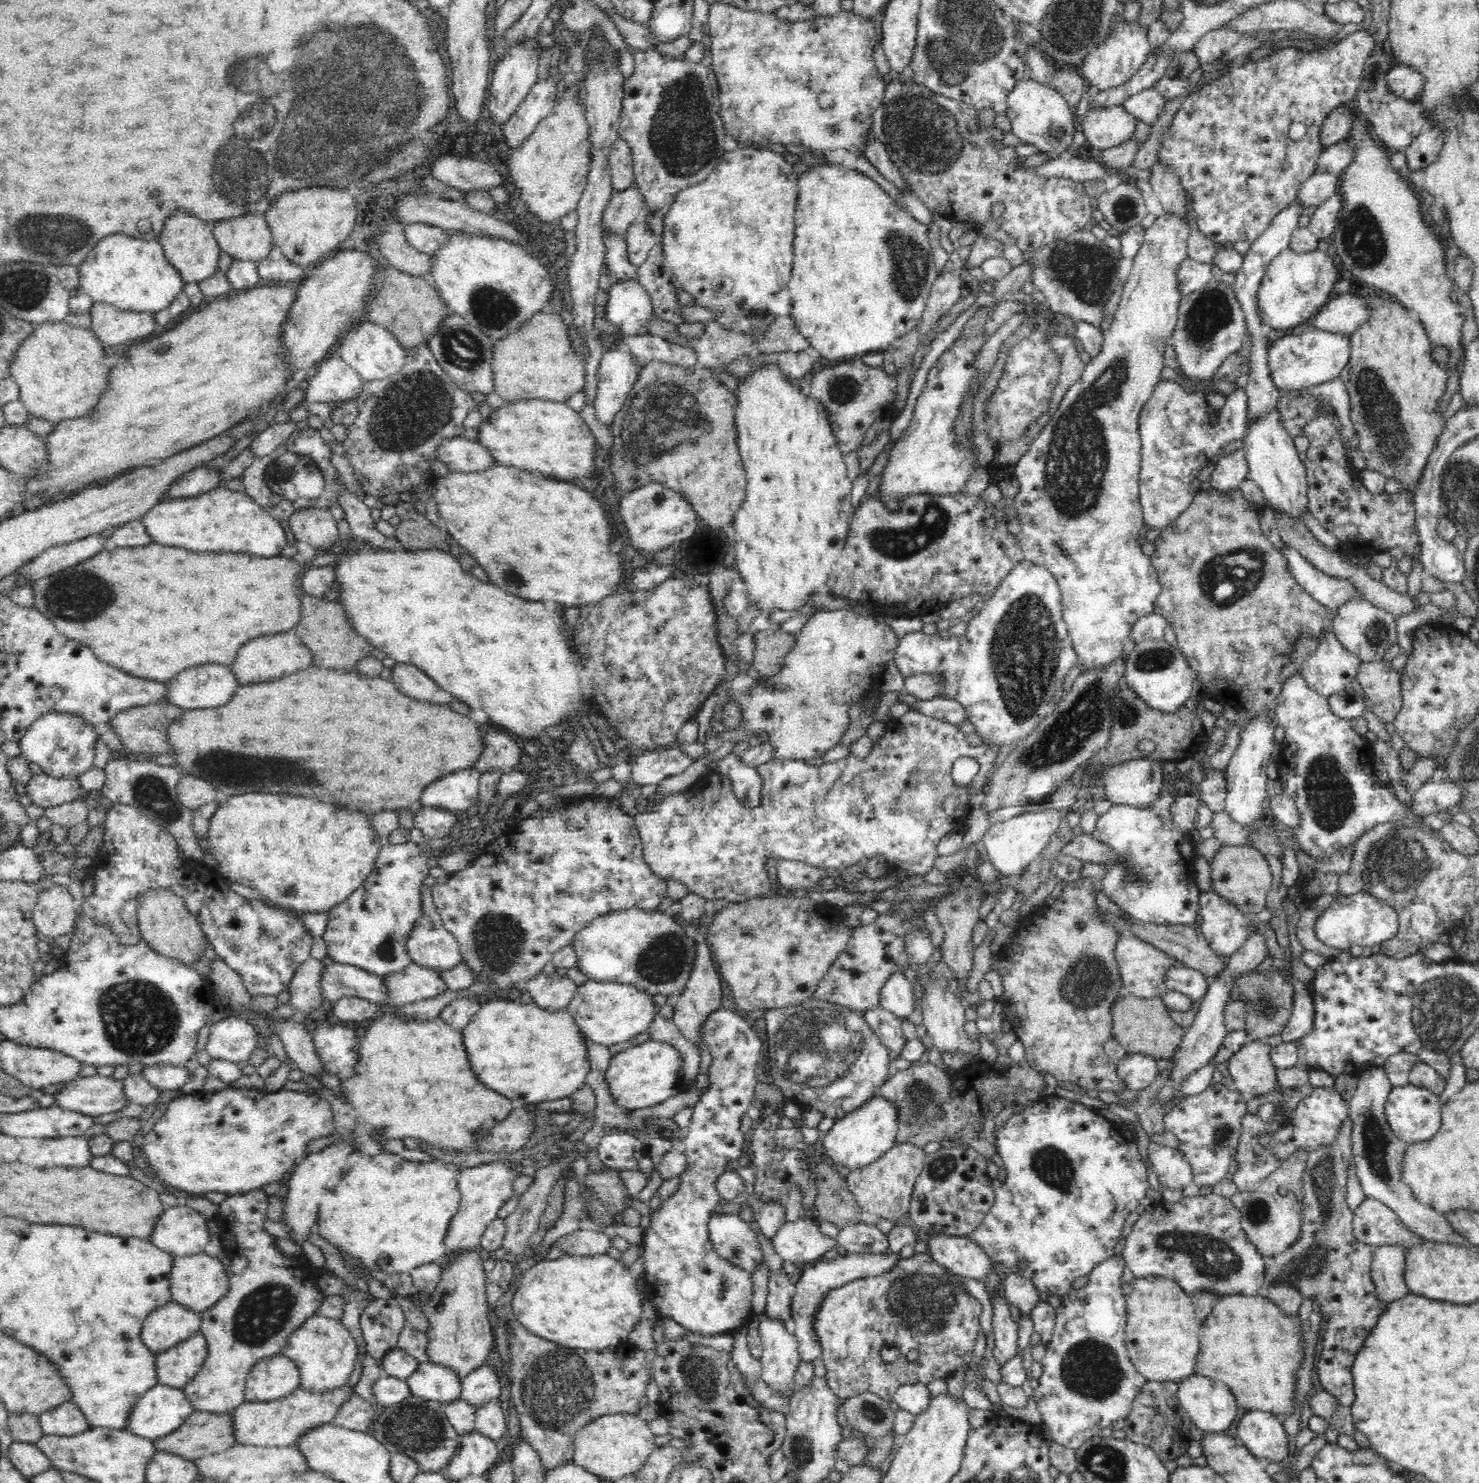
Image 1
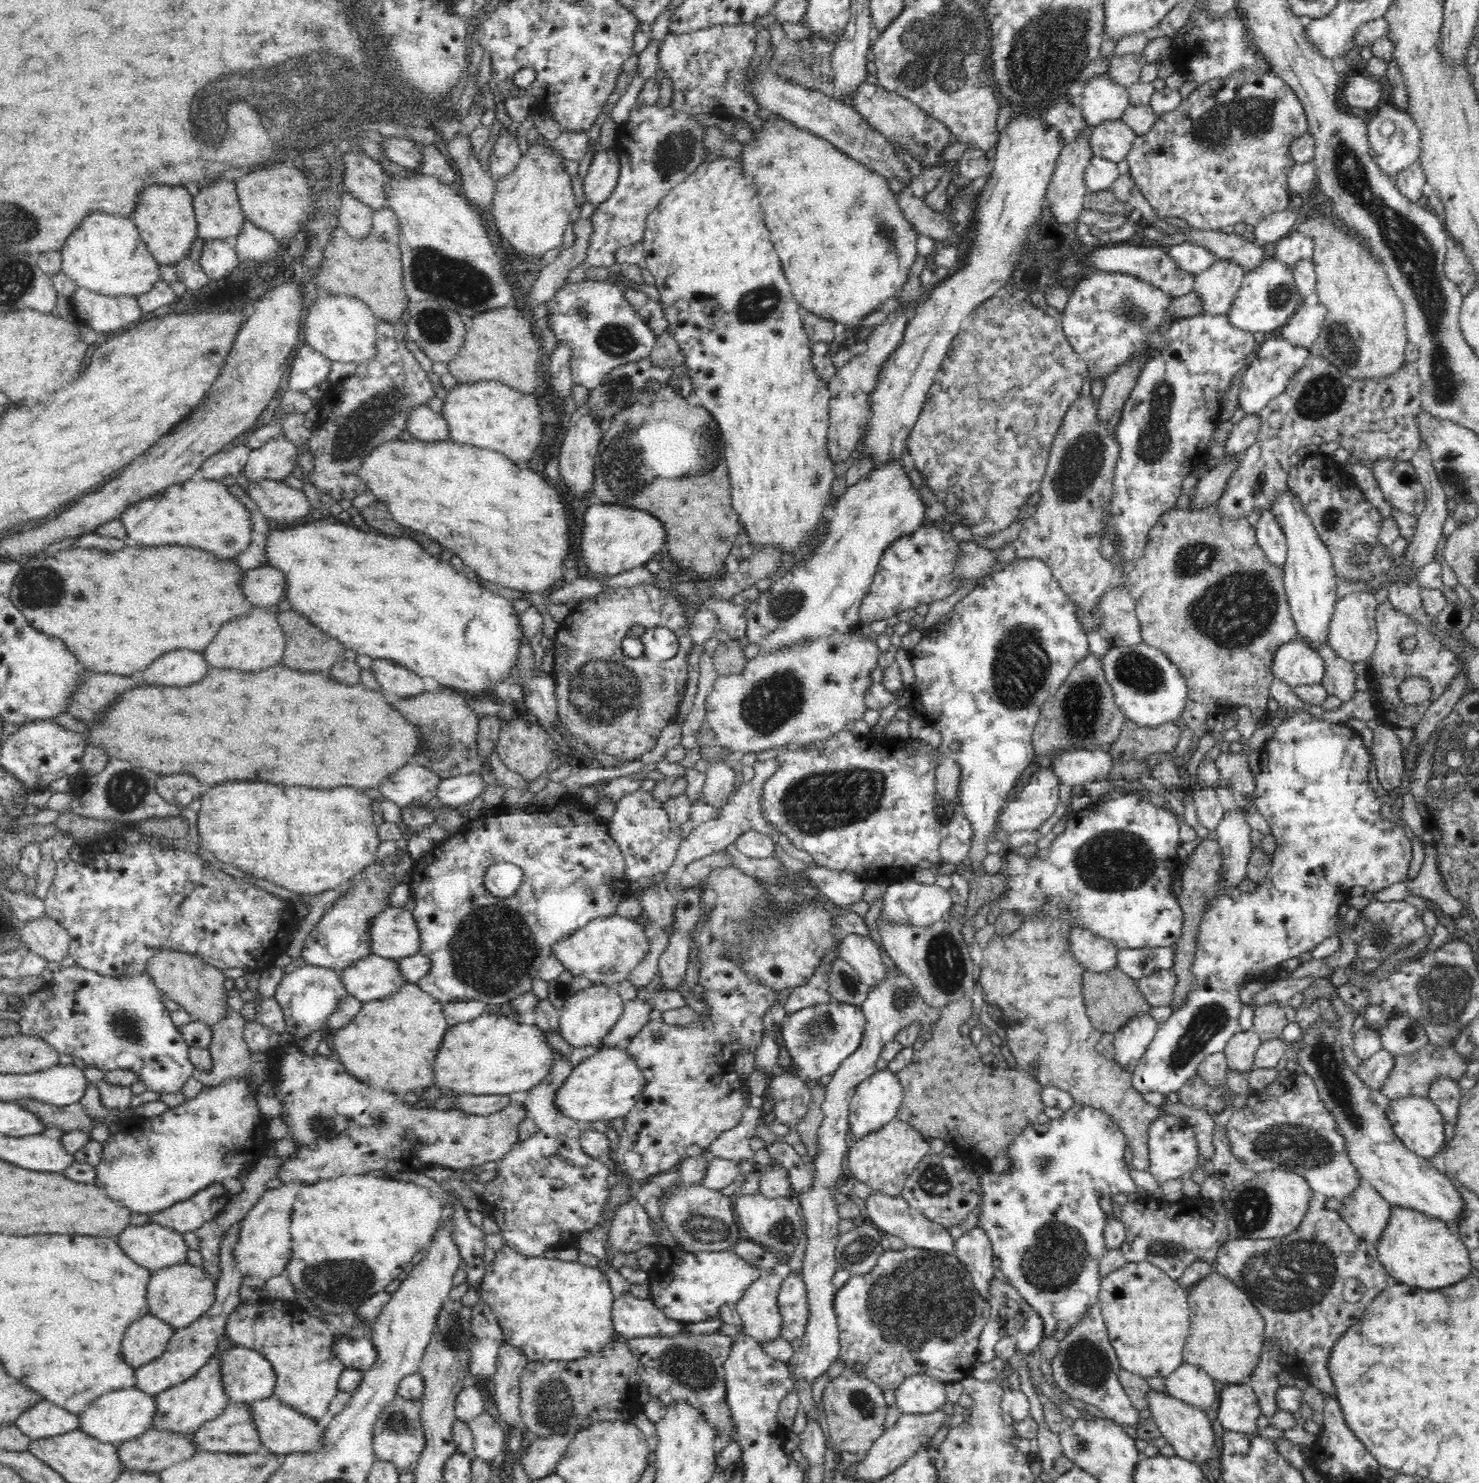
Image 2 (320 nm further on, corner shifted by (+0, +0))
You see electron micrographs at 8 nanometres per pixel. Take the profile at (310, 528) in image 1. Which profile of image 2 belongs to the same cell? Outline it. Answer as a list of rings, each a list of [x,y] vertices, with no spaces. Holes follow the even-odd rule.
[[[248,481],[247,493],[260,508],[263,516],[266,519],[272,518],[276,524],[297,524],[310,514],[312,508],[312,503],[304,491],[294,489],[283,481]]]

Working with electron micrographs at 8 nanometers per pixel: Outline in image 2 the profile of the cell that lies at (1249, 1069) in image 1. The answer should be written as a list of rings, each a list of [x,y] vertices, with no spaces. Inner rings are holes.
[[[1252,1029],[1241,1031],[1236,1034],[1226,1046],[1225,1052],[1229,1070],[1236,1073],[1252,1073],[1254,1069],[1254,1059],[1258,1048],[1263,1041]]]

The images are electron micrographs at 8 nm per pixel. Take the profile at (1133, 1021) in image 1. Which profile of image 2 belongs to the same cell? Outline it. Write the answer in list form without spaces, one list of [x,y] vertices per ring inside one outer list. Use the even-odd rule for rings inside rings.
[[[1122,969],[1091,972],[1087,970],[1082,982],[1082,992],[1086,1003],[1087,1014],[1093,1026],[1104,1033],[1114,1034],[1124,1029],[1132,1019],[1150,1015],[1152,1005],[1146,1001],[1135,979]]]

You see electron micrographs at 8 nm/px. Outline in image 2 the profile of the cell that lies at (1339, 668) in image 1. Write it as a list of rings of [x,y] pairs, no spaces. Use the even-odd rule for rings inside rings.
[[[1296,641],[1278,648],[1273,672],[1276,680],[1292,688],[1321,684],[1327,674],[1324,659],[1312,646]]]

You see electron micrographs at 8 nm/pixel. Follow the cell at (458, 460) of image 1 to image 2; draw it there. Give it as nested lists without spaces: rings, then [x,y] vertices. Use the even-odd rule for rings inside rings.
[[[418,406],[410,414],[408,428],[410,434],[422,442],[446,442],[451,439],[448,421],[428,406]]]

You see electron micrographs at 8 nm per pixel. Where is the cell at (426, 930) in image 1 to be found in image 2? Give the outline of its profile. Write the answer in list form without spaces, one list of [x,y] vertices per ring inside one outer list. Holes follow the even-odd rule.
[[[406,906],[386,908],[370,928],[374,954],[389,959],[413,957],[422,950],[422,933]]]

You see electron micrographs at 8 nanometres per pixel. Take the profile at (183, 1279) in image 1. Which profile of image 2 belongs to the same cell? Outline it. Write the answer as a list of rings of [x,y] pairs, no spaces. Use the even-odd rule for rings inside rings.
[[[189,1263],[168,1265],[155,1270],[148,1284],[149,1312],[169,1322],[176,1330],[196,1322],[216,1300],[217,1280],[202,1267]]]

